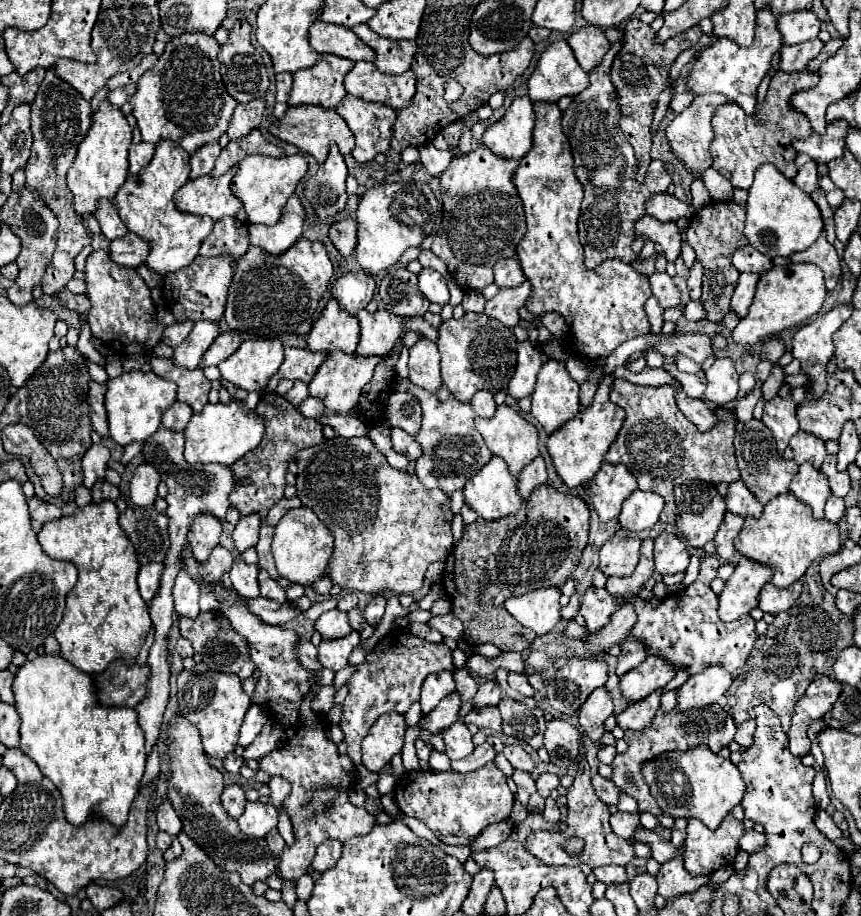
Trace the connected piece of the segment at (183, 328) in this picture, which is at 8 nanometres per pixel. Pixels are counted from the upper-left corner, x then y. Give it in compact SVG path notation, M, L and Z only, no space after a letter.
M178 322L178 324L172 324L172 326L166 326L164 330L164 336L162 336L162 342L176 348L182 340L186 340L186 336L190 334L192 330L192 322Z

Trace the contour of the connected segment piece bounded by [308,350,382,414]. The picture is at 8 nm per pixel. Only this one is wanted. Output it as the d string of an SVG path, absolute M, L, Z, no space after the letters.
M334 350L332 354L328 354L326 362L318 368L314 380L310 382L310 396L322 398L324 406L328 410L334 410L338 414L346 414L354 408L354 404L358 404L358 398L362 394L362 388L370 382L372 372L376 368L376 364L382 358L378 356L354 356L354 354L346 354L346 352L338 352Z

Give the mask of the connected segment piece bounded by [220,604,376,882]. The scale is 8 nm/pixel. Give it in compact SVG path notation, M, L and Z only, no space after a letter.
M244 604L220 608L220 612L230 620L232 628L248 640L250 656L260 670L256 690L250 698L252 704L264 708L288 736L288 742L282 746L282 750L262 756L258 766L262 772L270 776L282 776L292 784L292 792L282 802L282 808L292 820L294 844L286 844L280 854L280 872L284 880L298 882L300 876L304 876L310 868L320 842L326 838L346 842L354 836L364 836L374 828L376 820L374 814L370 814L366 808L356 808L348 800L348 792L356 782L356 768L346 754L338 754L336 744L328 738L324 716L312 710L312 700L320 684L316 672L306 670L296 656L300 636L294 630L262 622Z

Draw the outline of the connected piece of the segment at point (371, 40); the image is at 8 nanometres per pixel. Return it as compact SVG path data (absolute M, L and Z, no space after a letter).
M358 24L352 28L360 40L364 40L376 52L376 66L386 74L404 74L410 70L412 58L416 54L414 40L390 40L372 32L366 24Z

